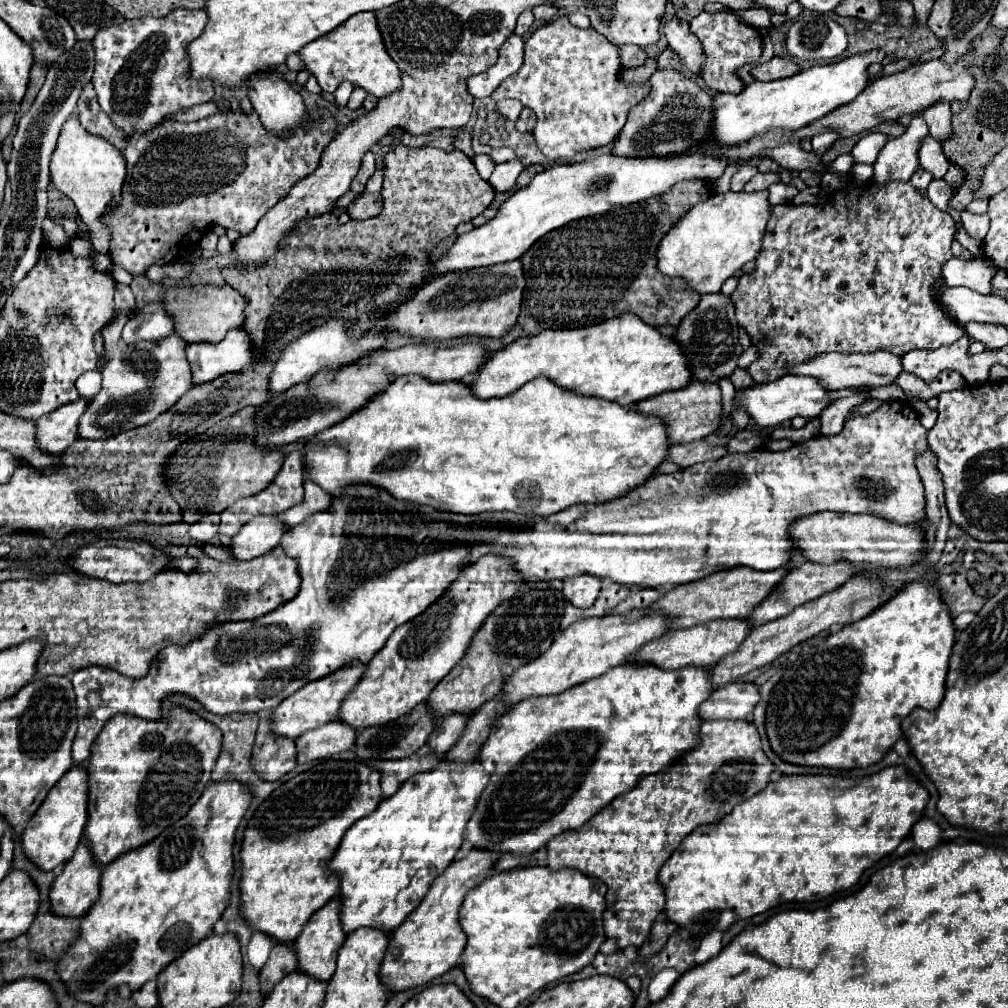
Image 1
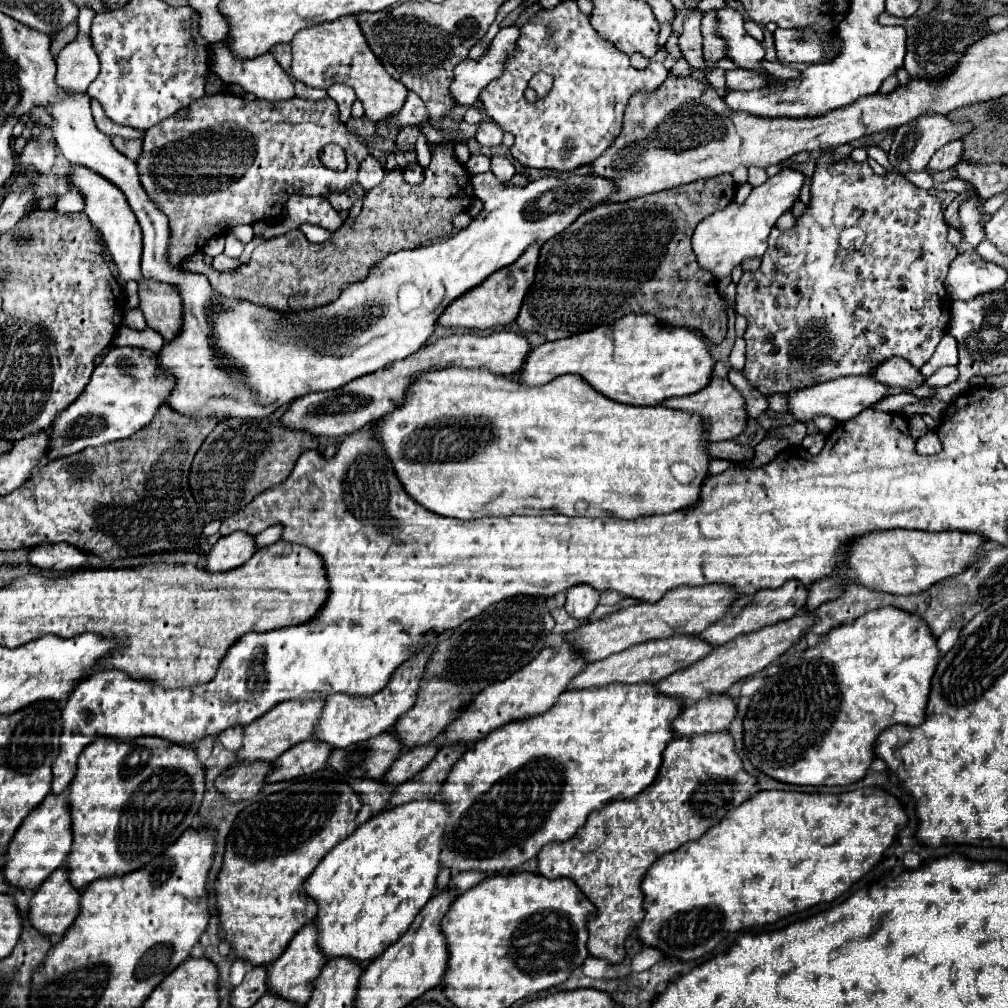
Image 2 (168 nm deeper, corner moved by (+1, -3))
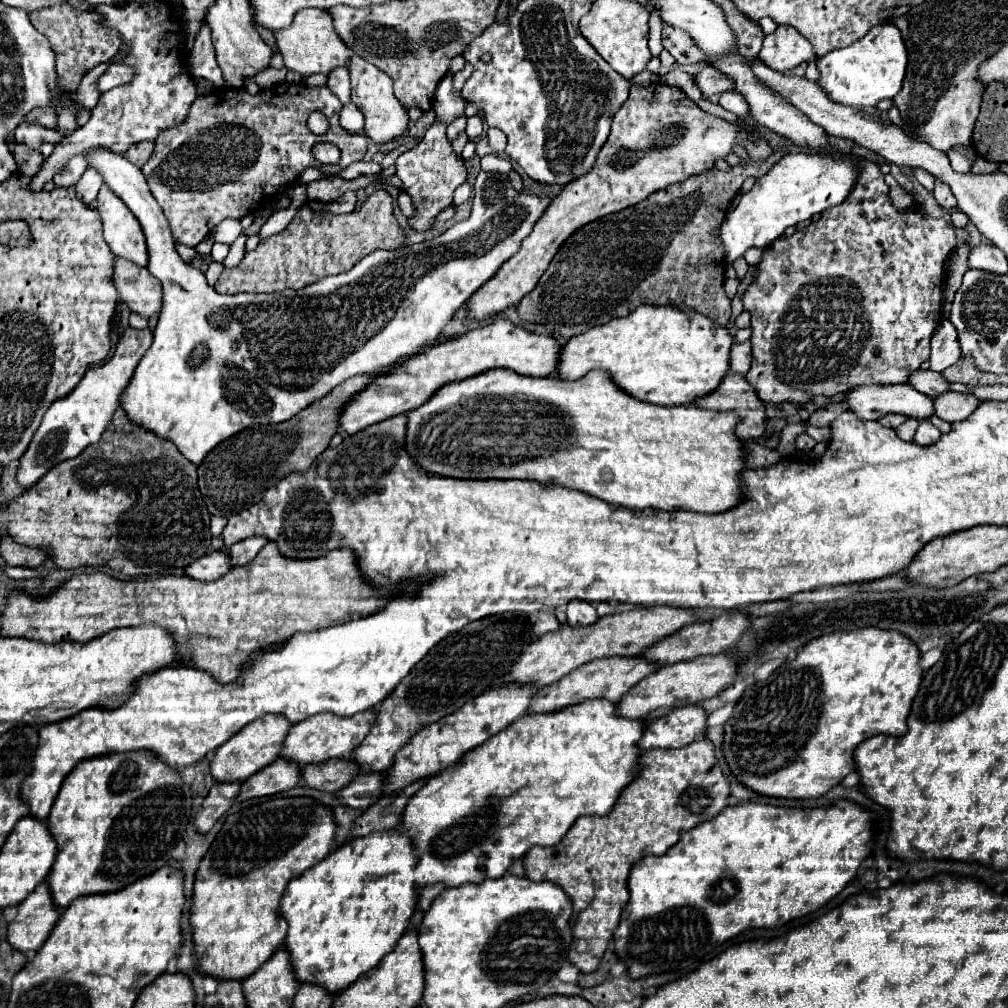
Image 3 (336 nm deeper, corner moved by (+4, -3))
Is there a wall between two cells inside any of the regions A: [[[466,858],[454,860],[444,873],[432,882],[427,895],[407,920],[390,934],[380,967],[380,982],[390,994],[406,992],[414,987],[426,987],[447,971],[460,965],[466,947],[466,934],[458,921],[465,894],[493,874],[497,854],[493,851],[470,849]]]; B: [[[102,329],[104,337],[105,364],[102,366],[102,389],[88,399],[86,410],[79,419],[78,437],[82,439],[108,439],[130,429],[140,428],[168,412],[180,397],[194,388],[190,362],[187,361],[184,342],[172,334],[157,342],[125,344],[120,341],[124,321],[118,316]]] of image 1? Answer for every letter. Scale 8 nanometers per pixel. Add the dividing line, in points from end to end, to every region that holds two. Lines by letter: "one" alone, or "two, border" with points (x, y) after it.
A: one
B: one

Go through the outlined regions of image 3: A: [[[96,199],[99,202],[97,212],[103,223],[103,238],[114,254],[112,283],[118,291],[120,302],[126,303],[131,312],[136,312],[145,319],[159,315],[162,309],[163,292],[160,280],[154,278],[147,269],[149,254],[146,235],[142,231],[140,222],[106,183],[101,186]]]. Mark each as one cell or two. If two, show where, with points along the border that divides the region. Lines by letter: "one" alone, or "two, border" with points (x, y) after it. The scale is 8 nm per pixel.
A: two, border (114, 255), (124, 257), (146, 267)

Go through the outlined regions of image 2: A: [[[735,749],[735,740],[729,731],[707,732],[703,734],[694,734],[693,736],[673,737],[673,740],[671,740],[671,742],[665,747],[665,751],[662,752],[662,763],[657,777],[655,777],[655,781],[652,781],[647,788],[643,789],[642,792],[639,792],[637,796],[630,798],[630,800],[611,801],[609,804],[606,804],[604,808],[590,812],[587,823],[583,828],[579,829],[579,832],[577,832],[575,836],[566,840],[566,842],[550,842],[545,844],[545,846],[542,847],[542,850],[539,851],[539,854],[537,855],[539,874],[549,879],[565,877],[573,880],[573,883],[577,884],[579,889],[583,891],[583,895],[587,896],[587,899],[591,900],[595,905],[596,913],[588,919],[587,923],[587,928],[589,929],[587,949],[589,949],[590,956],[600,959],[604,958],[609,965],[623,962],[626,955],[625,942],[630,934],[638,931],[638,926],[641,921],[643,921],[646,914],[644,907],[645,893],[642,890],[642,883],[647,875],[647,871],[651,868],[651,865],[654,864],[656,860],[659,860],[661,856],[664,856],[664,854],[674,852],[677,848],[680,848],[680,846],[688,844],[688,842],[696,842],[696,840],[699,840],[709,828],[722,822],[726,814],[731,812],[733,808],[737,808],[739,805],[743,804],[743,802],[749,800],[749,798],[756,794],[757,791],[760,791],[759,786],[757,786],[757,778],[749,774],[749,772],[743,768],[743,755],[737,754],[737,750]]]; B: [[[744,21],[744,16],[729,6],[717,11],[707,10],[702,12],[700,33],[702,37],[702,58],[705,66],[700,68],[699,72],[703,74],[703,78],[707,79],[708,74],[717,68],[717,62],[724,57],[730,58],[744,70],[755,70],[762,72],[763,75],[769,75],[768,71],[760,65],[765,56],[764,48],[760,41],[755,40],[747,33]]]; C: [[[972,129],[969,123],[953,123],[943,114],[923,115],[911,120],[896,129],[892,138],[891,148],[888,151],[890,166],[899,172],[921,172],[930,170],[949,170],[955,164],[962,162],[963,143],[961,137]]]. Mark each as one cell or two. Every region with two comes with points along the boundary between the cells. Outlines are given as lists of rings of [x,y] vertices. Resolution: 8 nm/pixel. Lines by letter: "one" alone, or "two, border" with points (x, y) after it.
A: one
B: two, border (717, 11), (717, 30), (726, 43), (727, 56)
C: two, border (959, 139), (951, 139), (941, 145), (930, 157), (927, 165), (928, 168)

